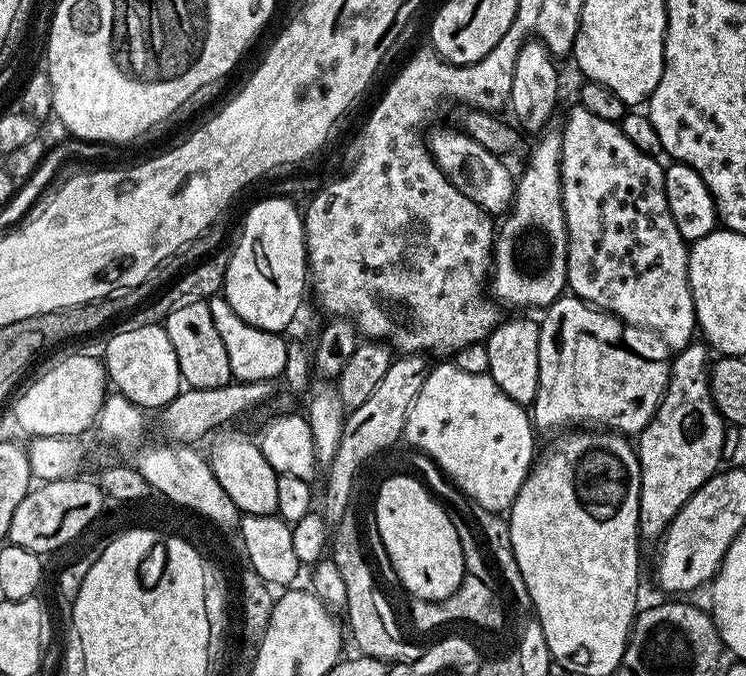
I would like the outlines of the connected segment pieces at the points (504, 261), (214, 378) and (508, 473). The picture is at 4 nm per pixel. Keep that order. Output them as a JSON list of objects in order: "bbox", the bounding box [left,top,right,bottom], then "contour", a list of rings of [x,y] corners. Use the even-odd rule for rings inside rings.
[{"bbox":[490,126,568,310],"contour":[[[552,126],[535,137],[536,145],[528,156],[528,165],[525,166],[524,173],[519,173],[516,182],[516,196],[512,199],[512,207],[496,228],[496,242],[492,245],[490,292],[501,305],[513,304],[516,308],[544,310],[565,295],[568,288],[568,227],[560,185],[560,134],[561,129]]]},{"bbox":[162,301,233,390],"contour":[[[208,301],[190,302],[190,306],[181,306],[166,317],[162,326],[170,338],[170,346],[174,346],[181,381],[188,388],[214,390],[233,383],[230,358],[226,358],[226,346],[222,346],[222,337],[214,327],[214,314],[210,314]]]},{"bbox":[403,362,537,514],"contour":[[[440,362],[437,368],[435,365],[429,371],[426,382],[422,382],[422,390],[418,390],[418,398],[414,398],[410,406],[403,439],[409,440],[417,453],[427,456],[475,507],[504,514],[511,509],[514,498],[518,498],[518,490],[522,490],[522,482],[537,455],[532,432],[534,425],[529,409],[502,394],[491,376],[466,374],[466,370],[458,370],[454,362]]]}]

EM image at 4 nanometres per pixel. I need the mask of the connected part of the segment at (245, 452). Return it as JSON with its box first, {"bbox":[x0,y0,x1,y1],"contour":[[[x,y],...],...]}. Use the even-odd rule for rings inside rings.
{"bbox":[210,430,278,516],"contour":[[[220,430],[215,433],[216,441],[212,444],[210,463],[218,482],[222,482],[222,490],[230,494],[234,506],[241,513],[250,516],[270,516],[278,506],[278,474],[266,462],[259,443],[243,440],[232,432]]]}

